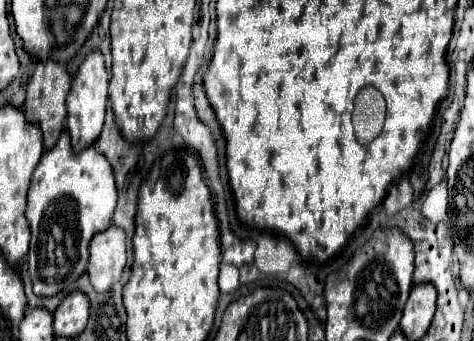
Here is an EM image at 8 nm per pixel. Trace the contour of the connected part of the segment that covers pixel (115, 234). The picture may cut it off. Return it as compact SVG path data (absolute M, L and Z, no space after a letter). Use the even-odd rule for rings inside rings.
M118 226L96 234L90 242L88 276L96 292L110 290L126 266L126 234Z

